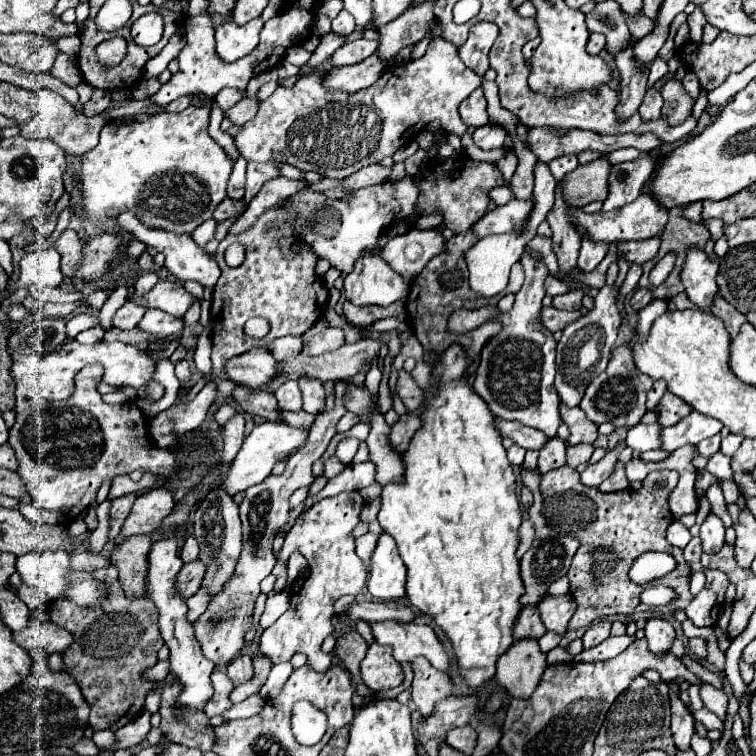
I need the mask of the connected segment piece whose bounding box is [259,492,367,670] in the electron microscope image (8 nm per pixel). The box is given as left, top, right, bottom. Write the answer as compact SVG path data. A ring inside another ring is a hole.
M343 492L337 498L325 498L287 532L277 560L287 567L291 552L299 550L307 558L307 570L303 578L297 578L295 588L291 588L291 608L261 636L259 648L271 662L287 662L295 652L303 652L313 670L327 670L331 666L333 656L323 654L321 644L333 632L333 602L345 594L361 594L367 580L367 570L355 554L353 538L353 528L359 524L363 504L365 500L359 492Z

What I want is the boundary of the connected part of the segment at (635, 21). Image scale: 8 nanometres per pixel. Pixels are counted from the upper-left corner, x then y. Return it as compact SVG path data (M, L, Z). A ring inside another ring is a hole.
M623 11L623 17L629 28L631 35L636 39L650 34L654 30L654 23L651 19L647 18L644 14L637 15L633 18L629 18Z

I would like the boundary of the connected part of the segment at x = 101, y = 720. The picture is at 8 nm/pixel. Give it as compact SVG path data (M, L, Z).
M91 568L89 570L93 574L93 578L97 578L99 582L105 584L107 588L107 596L103 598L103 602L95 608L79 608L75 604L71 604L67 598L59 598L55 602L49 604L49 620L61 628L65 628L67 632L73 634L73 644L65 650L63 656L63 670L73 674L81 686L81 692L87 700L87 704L91 706L91 718L89 724L93 726L93 730L119 730L125 724L133 722L145 704L145 696L149 692L159 692L161 694L160 714L162 732L167 736L167 740L177 742L177 744L185 744L189 748L199 748L201 752L209 752L213 748L213 728L207 724L209 718L203 712L197 710L183 710L177 704L177 696L181 694L179 684L169 684L161 682L147 682L143 678L143 672L149 670L151 666L157 664L157 652L163 646L163 638L159 636L159 628L157 628L157 608L149 606L149 598L127 598L117 582L117 570L113 568Z

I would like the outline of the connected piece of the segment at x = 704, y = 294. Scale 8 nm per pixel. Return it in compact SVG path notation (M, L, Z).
M691 246L687 250L687 258L680 273L681 282L689 300L695 302L701 310L709 310L709 306L713 304L713 298L717 294L717 270L717 262L713 262L701 248L697 250L695 246Z

